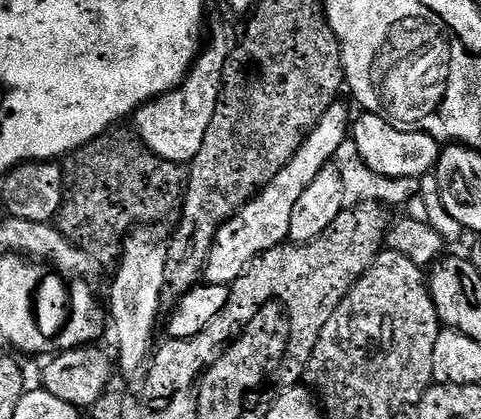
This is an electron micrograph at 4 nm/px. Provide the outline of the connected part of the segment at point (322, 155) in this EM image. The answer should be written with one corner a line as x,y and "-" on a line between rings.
344,103
335,104
327,111
327,115
323,115
323,119
319,119
315,131
311,131
311,135
307,135
303,147
299,147
299,151
295,151
295,159
291,159
291,163
287,163
287,167
283,171
279,171
279,175
275,175
275,179
271,179
271,183
267,183
267,187
263,187
261,192
252,201
248,201
217,232
215,243
211,247
211,255
207,259
207,267
205,268
204,280
208,284
232,286
233,282
245,274
245,270
249,268
249,264
256,257
260,257
262,253
271,251
276,245
286,244
289,236
289,228
291,227
291,211
295,207
295,203
299,203
303,191
307,191
309,184
315,180
315,175
319,175
319,171
326,169
330,162
336,158
339,147
343,147
343,143
350,140
350,137
351,116
349,117
349,109

